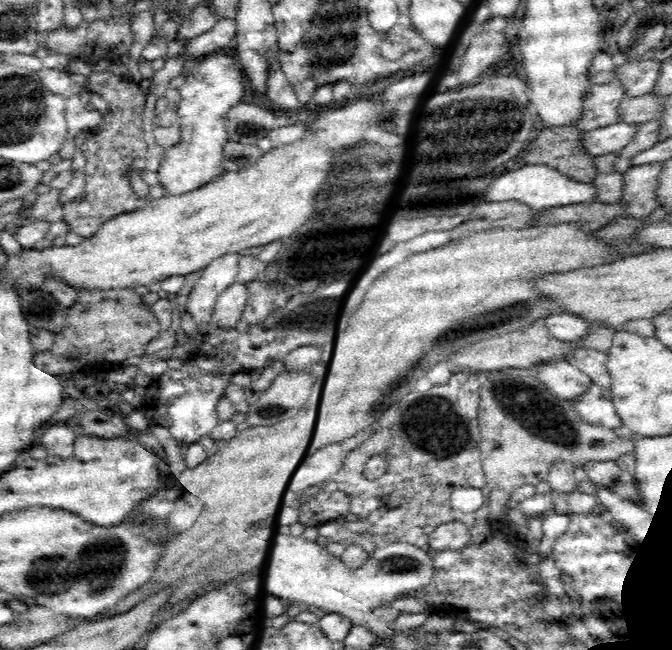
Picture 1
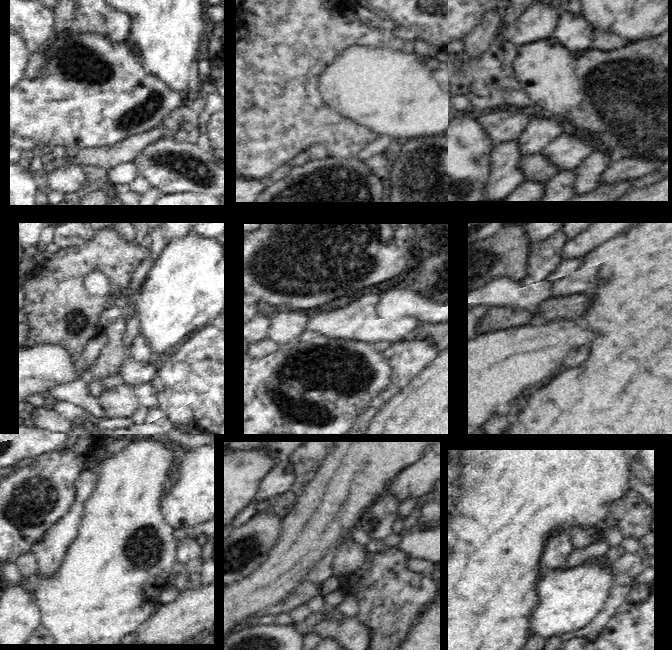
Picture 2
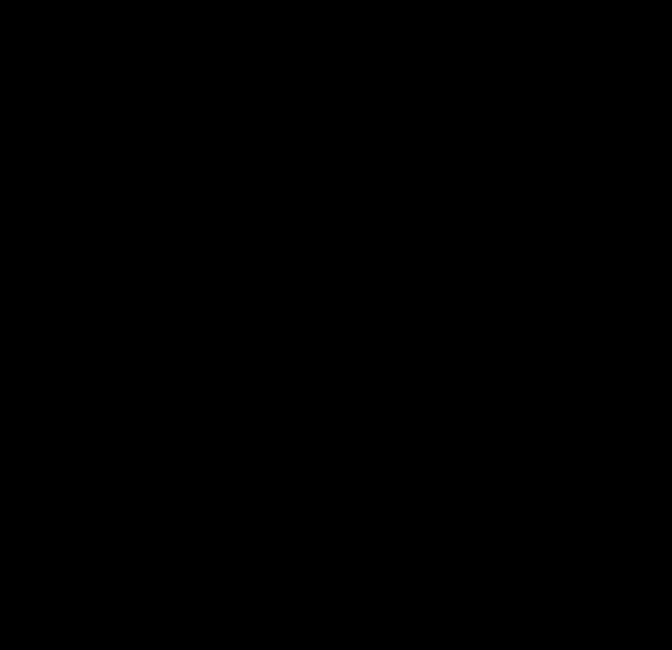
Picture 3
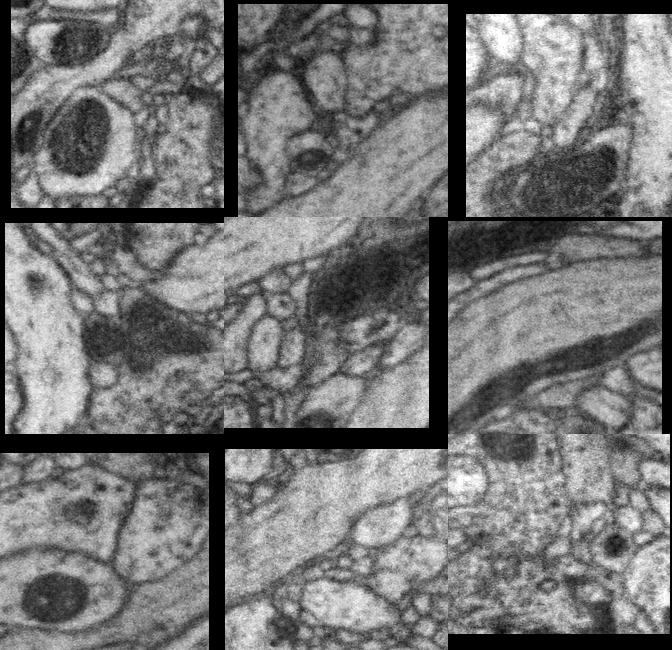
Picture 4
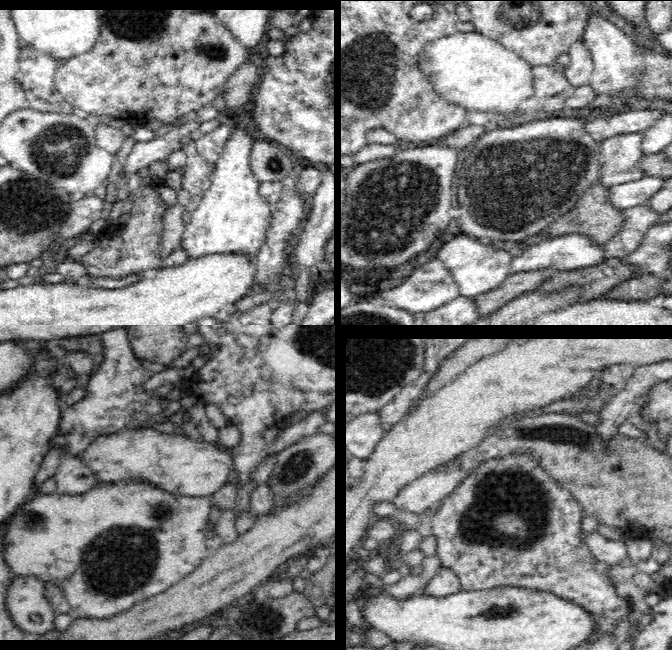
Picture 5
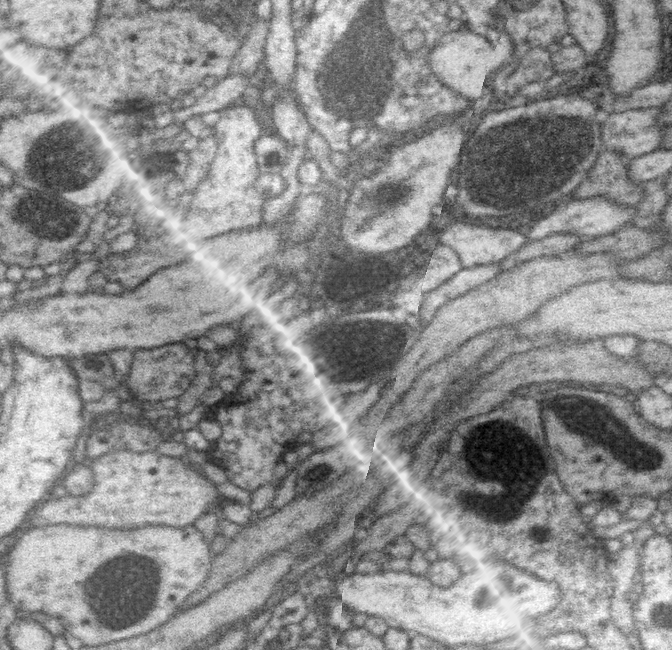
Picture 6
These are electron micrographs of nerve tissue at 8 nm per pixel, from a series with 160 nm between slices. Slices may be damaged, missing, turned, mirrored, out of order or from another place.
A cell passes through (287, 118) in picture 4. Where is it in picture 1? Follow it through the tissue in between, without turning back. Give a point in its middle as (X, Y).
(216, 87)

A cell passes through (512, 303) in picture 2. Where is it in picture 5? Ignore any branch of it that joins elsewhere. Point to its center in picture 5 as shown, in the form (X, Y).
(570, 252)

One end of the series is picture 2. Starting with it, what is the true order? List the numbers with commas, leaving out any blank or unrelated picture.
2, 5, 6, 1, 4

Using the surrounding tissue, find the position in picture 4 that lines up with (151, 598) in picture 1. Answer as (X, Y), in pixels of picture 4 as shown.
(154, 623)

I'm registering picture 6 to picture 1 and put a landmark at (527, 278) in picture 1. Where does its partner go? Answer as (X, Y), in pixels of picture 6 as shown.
(601, 296)

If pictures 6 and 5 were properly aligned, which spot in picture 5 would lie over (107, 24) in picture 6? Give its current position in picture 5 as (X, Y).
(114, 29)

